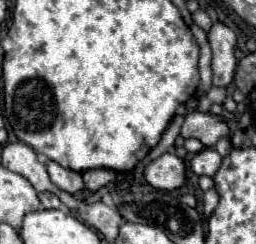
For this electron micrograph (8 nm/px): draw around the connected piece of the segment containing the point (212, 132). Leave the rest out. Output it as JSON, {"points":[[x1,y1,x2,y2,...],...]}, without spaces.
{"points":[[190,113,184,117,182,137,196,137,206,147,214,147,220,137,228,135,228,125,222,117,210,113]]}

